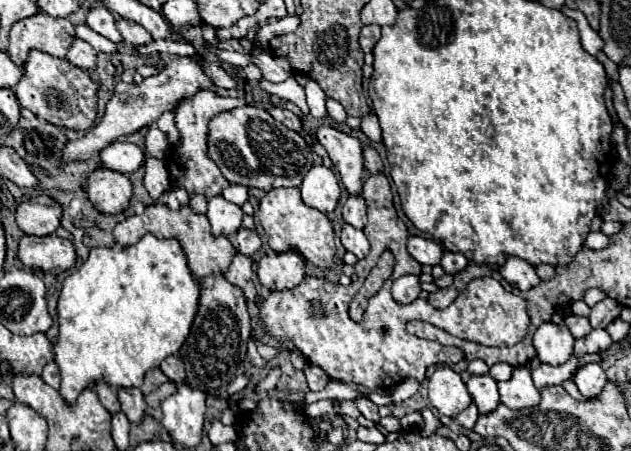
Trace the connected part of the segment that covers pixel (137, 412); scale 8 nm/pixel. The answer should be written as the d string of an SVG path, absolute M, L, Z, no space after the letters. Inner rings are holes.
M119 388L119 402L129 422L141 422L147 410L147 402L139 388Z

